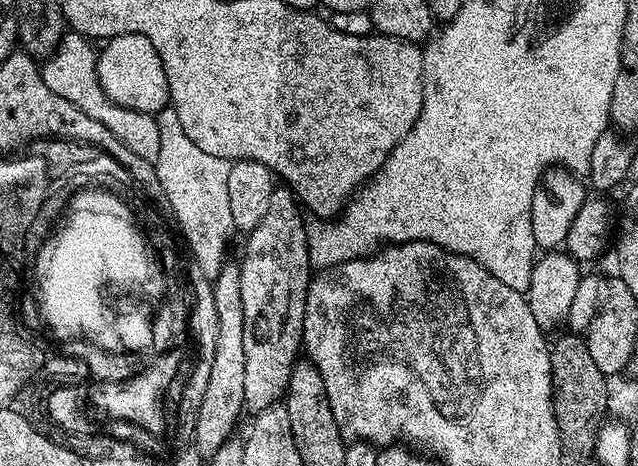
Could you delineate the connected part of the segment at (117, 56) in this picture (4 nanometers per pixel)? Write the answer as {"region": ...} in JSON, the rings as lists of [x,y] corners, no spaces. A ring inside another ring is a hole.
{"region":[[[128,35],[110,37],[104,42],[97,56],[96,74],[99,75],[99,83],[103,93],[117,106],[127,107],[129,110],[137,110],[149,116],[156,115],[170,104],[169,88],[167,87],[167,75],[163,71],[162,59],[151,44],[151,39],[145,35]]]}

